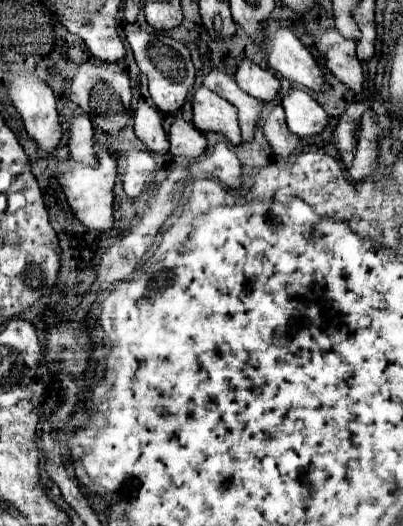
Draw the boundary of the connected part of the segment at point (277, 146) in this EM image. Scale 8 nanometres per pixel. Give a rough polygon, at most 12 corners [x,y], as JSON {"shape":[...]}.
{"shape":[[279,104],[269,114],[263,132],[273,152],[289,158],[299,138],[287,128]]}

